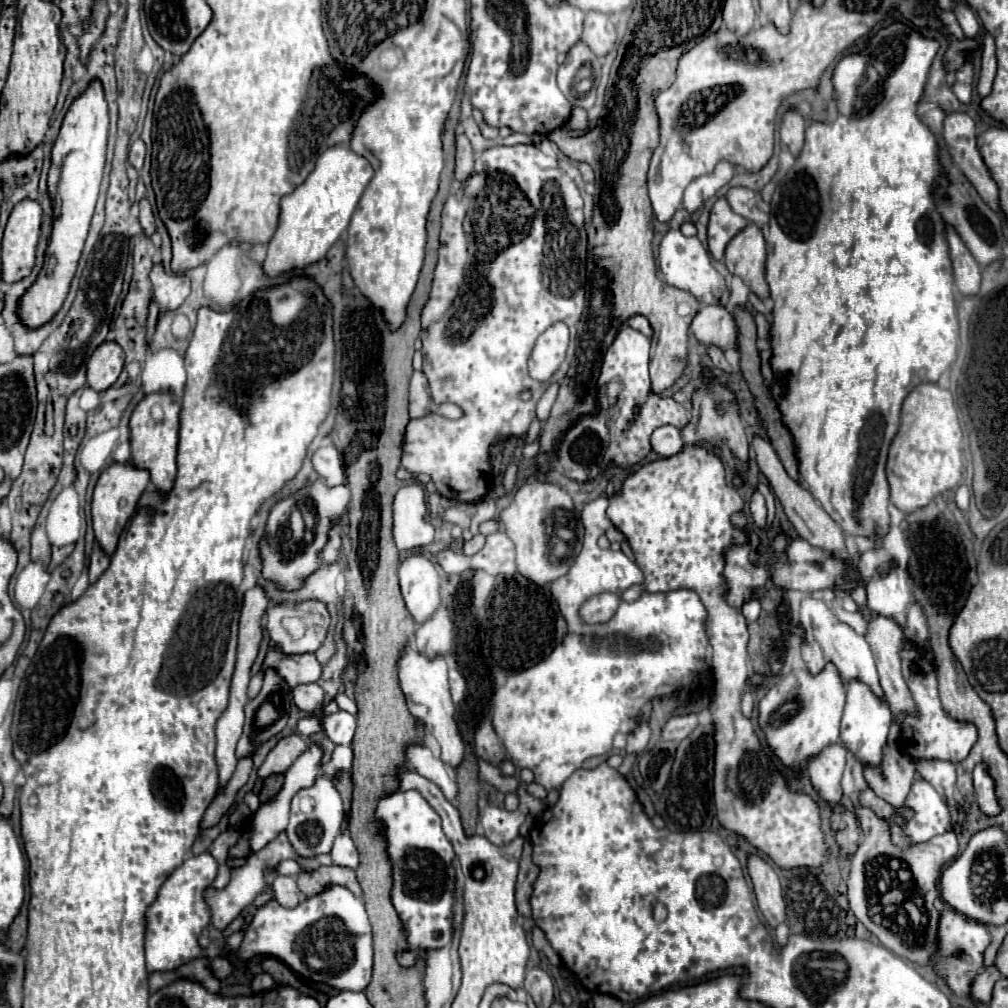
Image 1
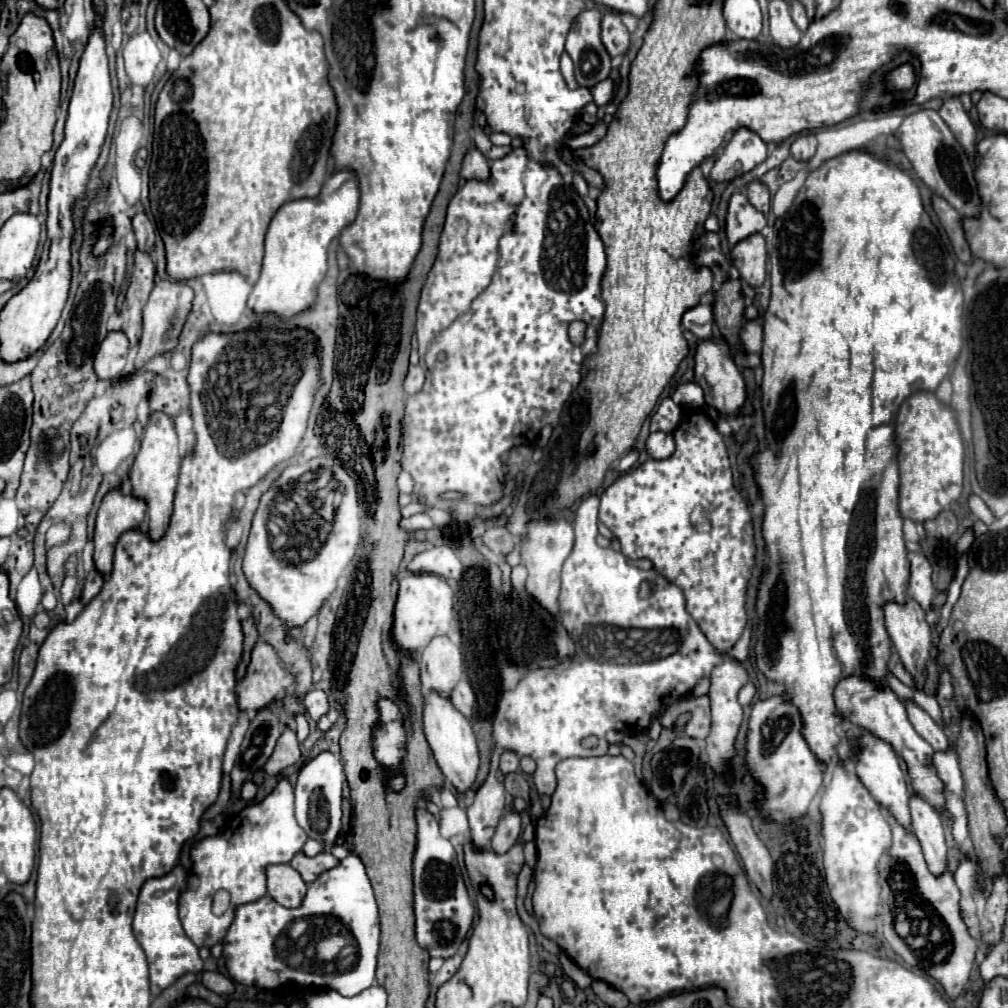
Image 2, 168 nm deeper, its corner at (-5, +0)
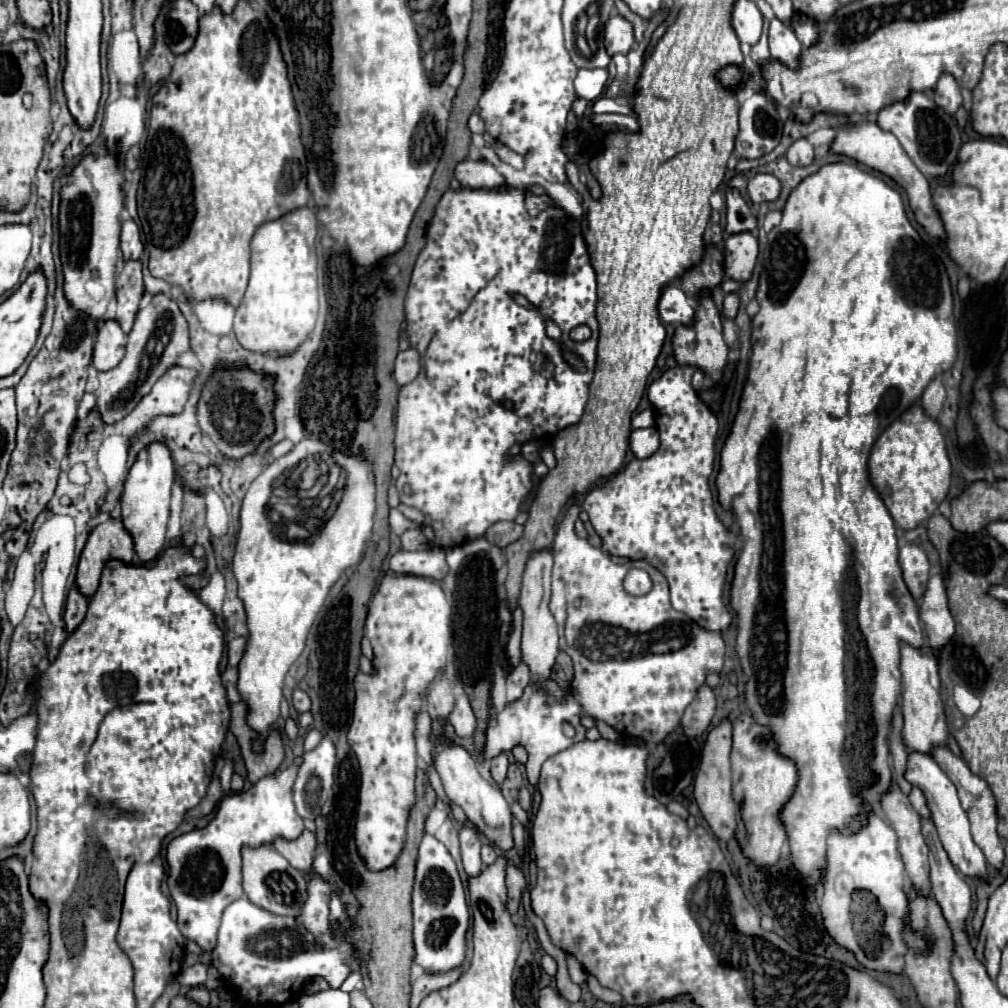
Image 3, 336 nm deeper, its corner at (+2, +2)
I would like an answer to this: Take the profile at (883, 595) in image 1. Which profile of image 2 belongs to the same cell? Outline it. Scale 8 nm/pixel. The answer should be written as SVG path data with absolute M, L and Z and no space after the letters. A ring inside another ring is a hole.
M906 598L904 604L886 602L884 604L884 616L886 616L888 636L890 636L896 652L900 654L900 660L902 660L904 668L914 676L918 688L922 688L926 664L928 664L928 658L930 658L928 652L930 652L930 646L932 646L932 630L924 620L924 610L920 608L920 604L916 604L916 600Z

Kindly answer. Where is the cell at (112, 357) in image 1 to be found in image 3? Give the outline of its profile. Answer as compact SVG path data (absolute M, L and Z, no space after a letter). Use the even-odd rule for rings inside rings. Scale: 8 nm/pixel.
M107 320L97 330L97 344L95 344L93 366L99 372L115 368L121 362L123 354L125 354L125 344L127 344L127 336L121 330L121 326L115 320Z

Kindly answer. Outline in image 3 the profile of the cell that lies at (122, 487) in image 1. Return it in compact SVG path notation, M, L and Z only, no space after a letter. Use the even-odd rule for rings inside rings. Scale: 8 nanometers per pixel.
M105 520L95 526L79 558L77 588L85 598L91 598L99 586L99 576L109 560L133 562L133 540L121 520Z

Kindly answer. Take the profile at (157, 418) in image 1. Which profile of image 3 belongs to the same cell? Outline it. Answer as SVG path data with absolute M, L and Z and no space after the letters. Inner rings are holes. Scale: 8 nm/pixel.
M159 442L141 450L137 462L129 470L123 498L121 498L121 508L123 508L121 522L125 530L131 534L135 554L143 564L151 564L165 548L173 480L175 480L175 468L173 468L171 452L167 446L161 446Z

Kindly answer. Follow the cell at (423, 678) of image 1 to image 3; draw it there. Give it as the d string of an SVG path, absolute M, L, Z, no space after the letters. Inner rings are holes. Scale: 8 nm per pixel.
M431 736L431 744L433 744L433 758L435 758L435 770L443 780L445 792L449 796L449 800L457 806L463 808L463 812L467 814L467 820L499 850L507 852L513 848L513 832L511 832L511 808L507 804L507 800L503 798L499 788L493 788L479 772L475 766L475 760L471 758L471 754L461 748L459 744L447 746L439 736Z

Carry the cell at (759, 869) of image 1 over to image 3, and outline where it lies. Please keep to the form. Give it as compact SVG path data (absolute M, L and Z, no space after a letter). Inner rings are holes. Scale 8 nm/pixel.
M725 718L721 720L709 734L705 740L705 748L703 748L703 758L701 758L701 766L699 772L695 776L695 802L703 814L703 818L707 820L709 828L713 830L713 834L727 842L729 838L733 838L735 828L737 828L737 804L733 802L731 796L731 764L729 764L729 752L731 752L731 722Z

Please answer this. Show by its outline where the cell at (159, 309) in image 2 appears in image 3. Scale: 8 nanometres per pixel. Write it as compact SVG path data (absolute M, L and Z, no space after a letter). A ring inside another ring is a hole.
M157 294L151 298L151 304L143 310L139 310L133 330L129 332L127 340L127 352L123 360L107 372L97 372L99 388L95 394L95 410L101 414L101 420L105 424L115 424L123 420L143 396L149 394L153 384L177 364L177 358L183 352L191 352L189 346L189 332L187 322L177 306L167 294Z

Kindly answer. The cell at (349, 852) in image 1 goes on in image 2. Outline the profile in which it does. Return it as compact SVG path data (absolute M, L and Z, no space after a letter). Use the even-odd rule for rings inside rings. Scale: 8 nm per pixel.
M350 852L340 862L340 866L320 874L318 880L310 884L298 908L280 906L270 896L264 896L252 904L244 904L236 908L236 918L232 926L228 928L228 934L224 936L224 958L226 958L226 969L229 976L245 986L274 990L278 984L296 982L300 986L322 986L322 988L326 986L326 988L340 992L342 996L358 996L360 992L364 992L366 988L374 984L379 944L379 913L376 900L374 900L374 890L366 876L360 856ZM336 922L342 930L342 936L350 936L348 946L330 962L316 960L316 942L320 940L320 936L330 934L330 928L336 926Z

